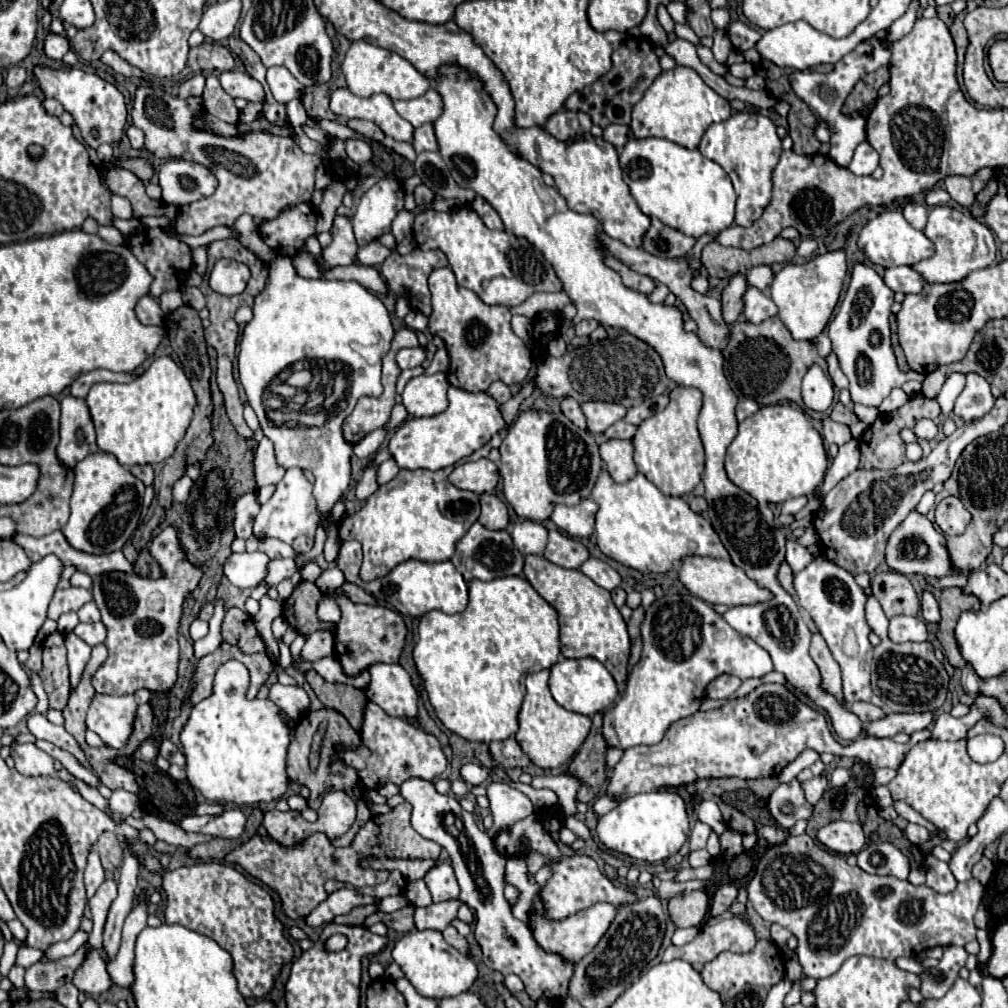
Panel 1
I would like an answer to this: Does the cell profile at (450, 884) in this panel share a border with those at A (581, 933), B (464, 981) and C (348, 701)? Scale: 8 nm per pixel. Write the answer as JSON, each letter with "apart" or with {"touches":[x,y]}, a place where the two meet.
{"A":"apart","B":"apart","C":"apart"}

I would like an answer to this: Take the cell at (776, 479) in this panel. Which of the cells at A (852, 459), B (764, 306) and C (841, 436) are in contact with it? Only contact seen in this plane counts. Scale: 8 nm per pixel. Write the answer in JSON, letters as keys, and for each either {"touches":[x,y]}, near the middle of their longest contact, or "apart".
{"A":{"touches":[824,475]},"B":"apart","C":{"touches":[821,437]}}

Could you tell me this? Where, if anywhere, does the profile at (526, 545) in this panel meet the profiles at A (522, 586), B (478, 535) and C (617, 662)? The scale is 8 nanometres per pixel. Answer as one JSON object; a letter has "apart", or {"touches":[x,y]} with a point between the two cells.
{"A":"apart","B":{"touches":[514,544]},"C":{"touches":[533,554]}}

